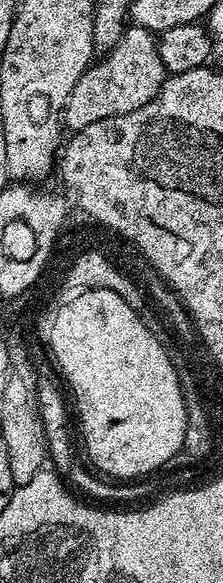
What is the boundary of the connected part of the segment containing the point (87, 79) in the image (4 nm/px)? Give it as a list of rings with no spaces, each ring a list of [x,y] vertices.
[[[129,26],[124,36],[103,57],[89,65],[78,85],[74,85],[74,93],[70,93],[66,101],[63,126],[75,133],[86,129],[86,125],[94,125],[94,121],[134,113],[134,109],[142,109],[142,105],[156,96],[165,78],[157,36],[145,27]]]

